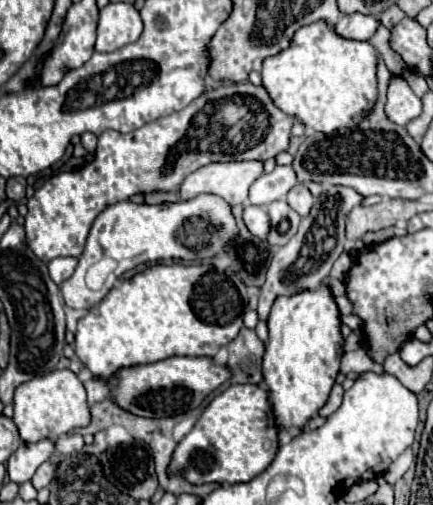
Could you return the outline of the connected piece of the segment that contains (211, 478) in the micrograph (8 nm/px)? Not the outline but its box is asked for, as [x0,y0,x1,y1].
[167,384,277,484]

